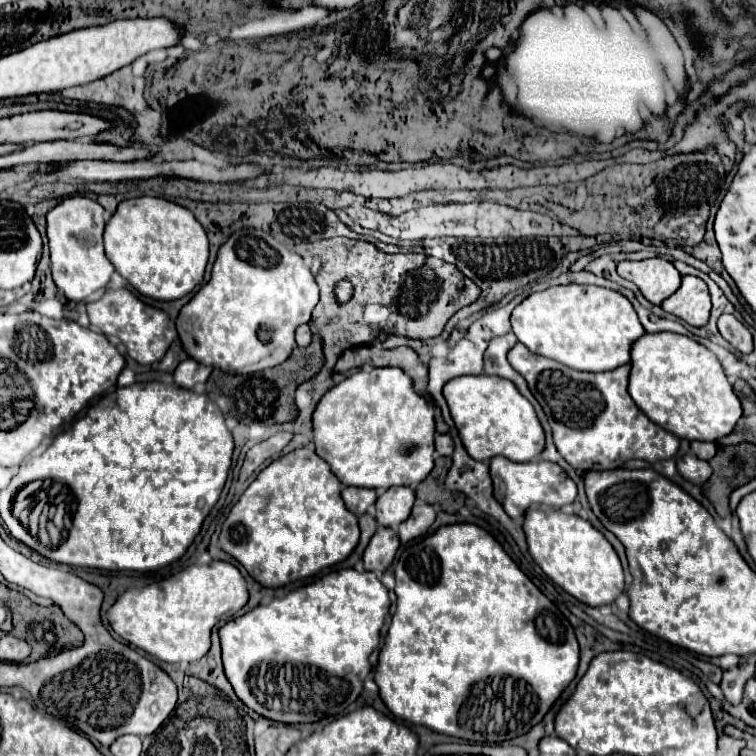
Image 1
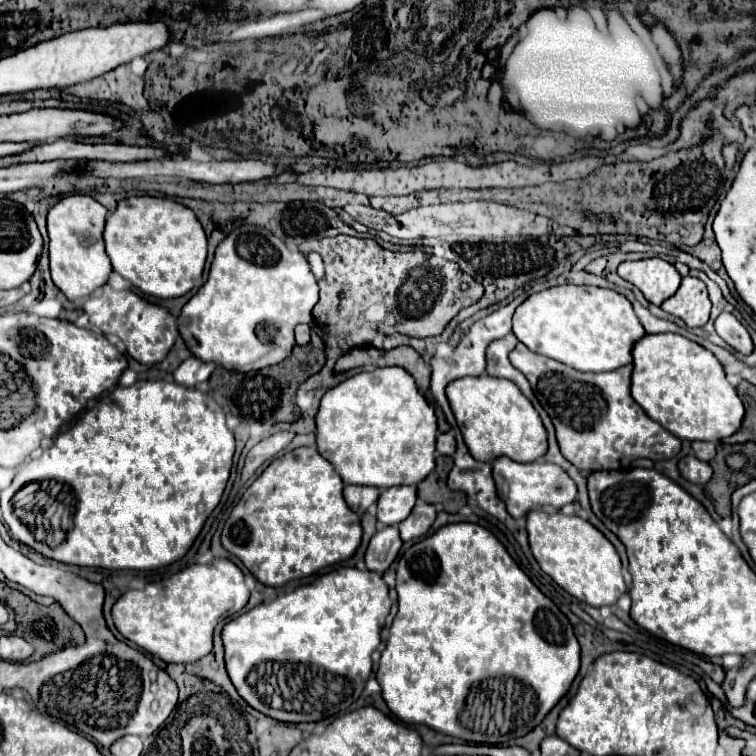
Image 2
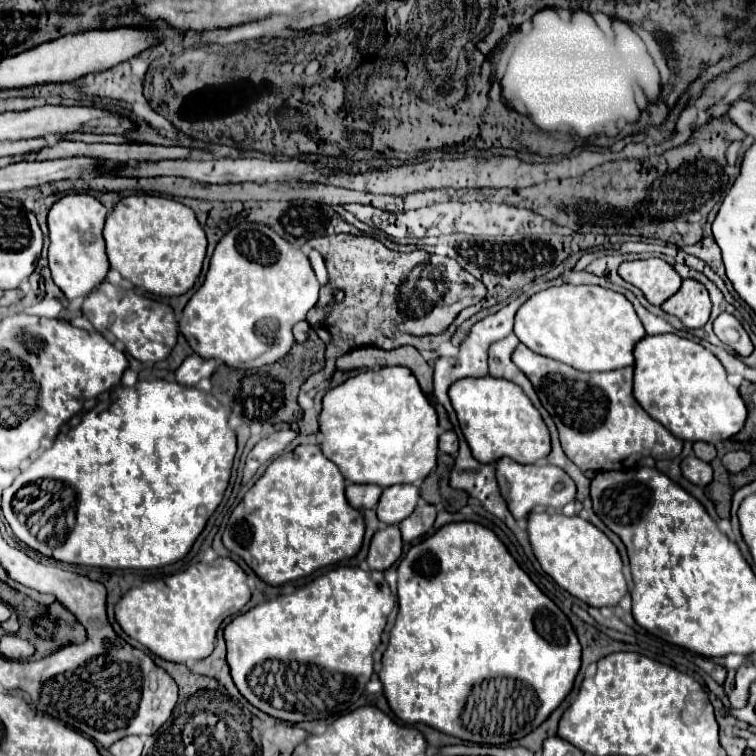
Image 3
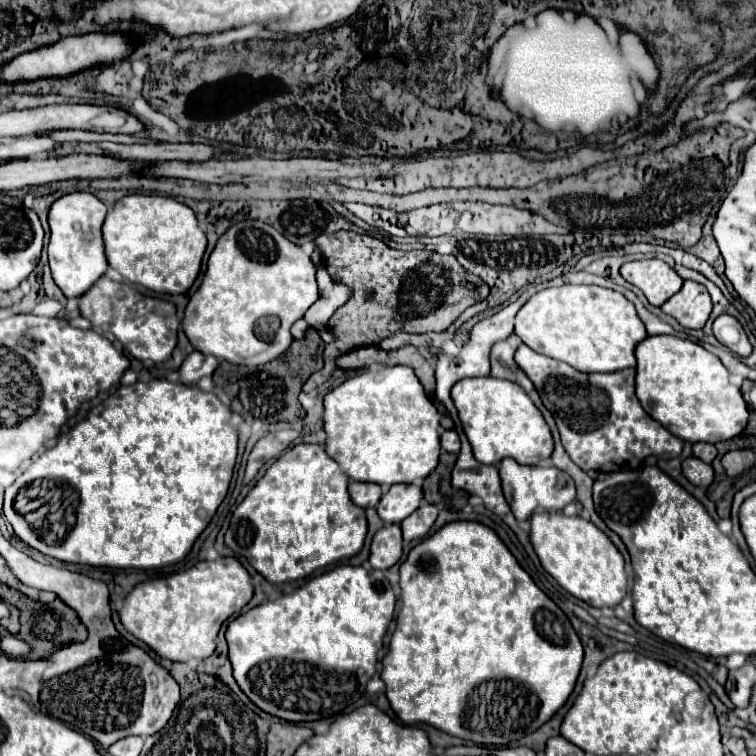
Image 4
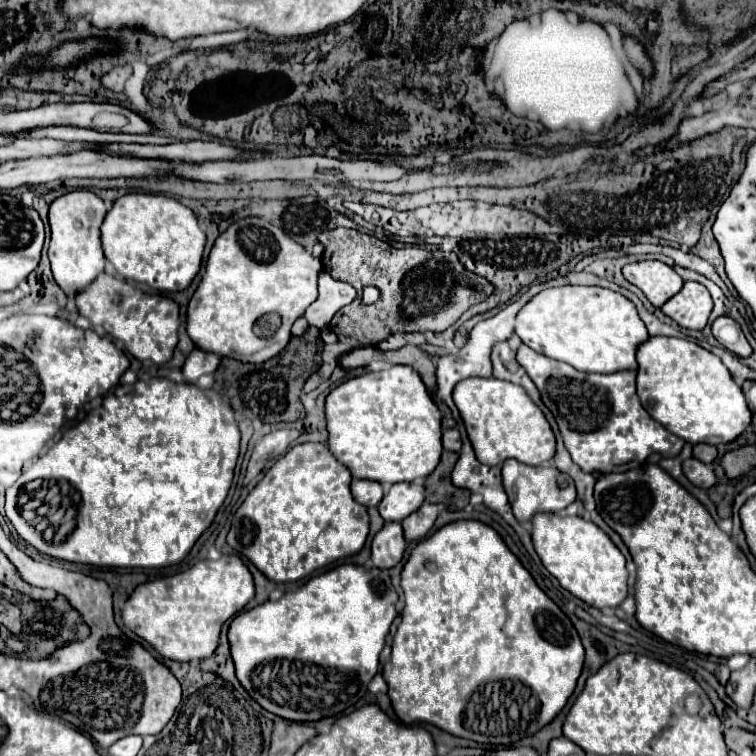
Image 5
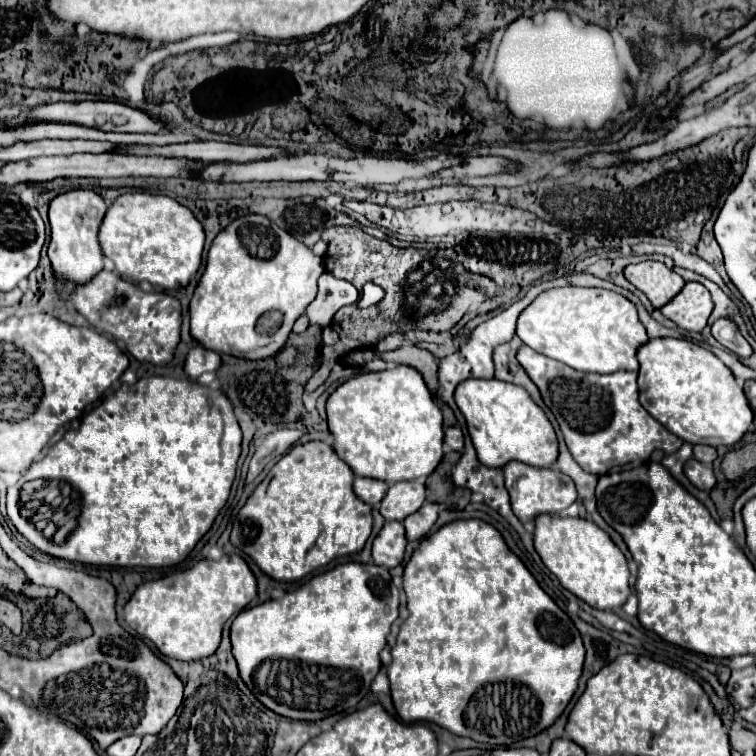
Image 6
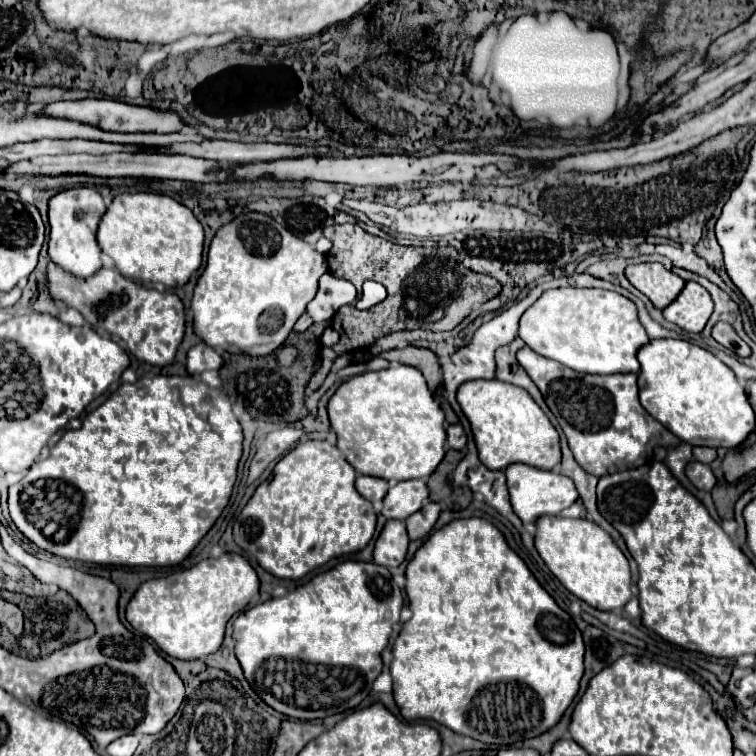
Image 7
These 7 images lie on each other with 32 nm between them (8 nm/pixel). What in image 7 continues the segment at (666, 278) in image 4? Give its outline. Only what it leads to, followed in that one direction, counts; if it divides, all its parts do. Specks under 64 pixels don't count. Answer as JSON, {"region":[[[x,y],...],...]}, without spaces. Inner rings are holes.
{"region":[[[636,264],[626,268],[626,278],[634,288],[652,300],[652,304],[662,310],[676,300],[684,288],[684,280],[666,270],[662,264]]]}

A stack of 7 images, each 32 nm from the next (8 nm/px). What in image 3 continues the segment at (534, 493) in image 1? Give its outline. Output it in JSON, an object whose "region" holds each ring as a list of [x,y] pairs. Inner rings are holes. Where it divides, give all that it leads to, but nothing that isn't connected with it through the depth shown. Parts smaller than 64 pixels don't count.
{"region":[[[502,458],[498,462],[498,470],[496,470],[500,488],[502,488],[502,496],[506,498],[506,504],[512,512],[512,516],[516,520],[526,518],[536,506],[542,508],[564,508],[568,502],[572,502],[576,498],[576,484],[574,480],[558,466],[552,464],[532,464],[532,466],[524,466],[514,462],[512,458]]]}

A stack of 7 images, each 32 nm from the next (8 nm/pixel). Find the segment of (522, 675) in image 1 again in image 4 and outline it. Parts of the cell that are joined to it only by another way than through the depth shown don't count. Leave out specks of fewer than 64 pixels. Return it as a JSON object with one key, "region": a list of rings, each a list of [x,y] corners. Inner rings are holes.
{"region":[[[450,522],[442,526],[438,532],[434,532],[430,538],[414,546],[406,558],[406,562],[400,566],[400,588],[402,588],[402,610],[398,614],[398,624],[390,640],[390,652],[382,660],[382,680],[386,684],[386,696],[390,700],[392,710],[402,722],[424,722],[430,724],[442,732],[448,732],[452,736],[458,736],[462,740],[472,740],[476,744],[488,744],[488,746],[508,746],[512,742],[518,742],[520,738],[536,732],[542,724],[546,724],[568,700],[576,686],[576,678],[580,674],[584,650],[580,644],[580,638],[576,630],[572,628],[566,614],[534,584],[530,574],[518,564],[518,560],[512,556],[512,552],[504,546],[504,542],[498,538],[498,534],[480,524],[480,522]]]}

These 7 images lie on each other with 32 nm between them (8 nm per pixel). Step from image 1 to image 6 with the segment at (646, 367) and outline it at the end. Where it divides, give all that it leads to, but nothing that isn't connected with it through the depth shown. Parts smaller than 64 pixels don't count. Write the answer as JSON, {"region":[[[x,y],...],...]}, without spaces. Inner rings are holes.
{"region":[[[654,338],[640,346],[638,362],[640,404],[684,442],[732,446],[748,432],[754,412],[730,368],[712,352],[682,338]]]}

